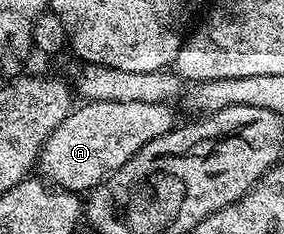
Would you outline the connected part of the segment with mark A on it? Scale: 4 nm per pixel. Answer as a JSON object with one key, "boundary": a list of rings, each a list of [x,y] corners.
{"boundary":[[[83,101],[75,105],[56,132],[48,136],[38,153],[37,169],[42,169],[41,177],[55,187],[71,192],[89,192],[109,174],[124,168],[124,164],[128,164],[144,144],[175,129],[174,108],[165,102]]]}

